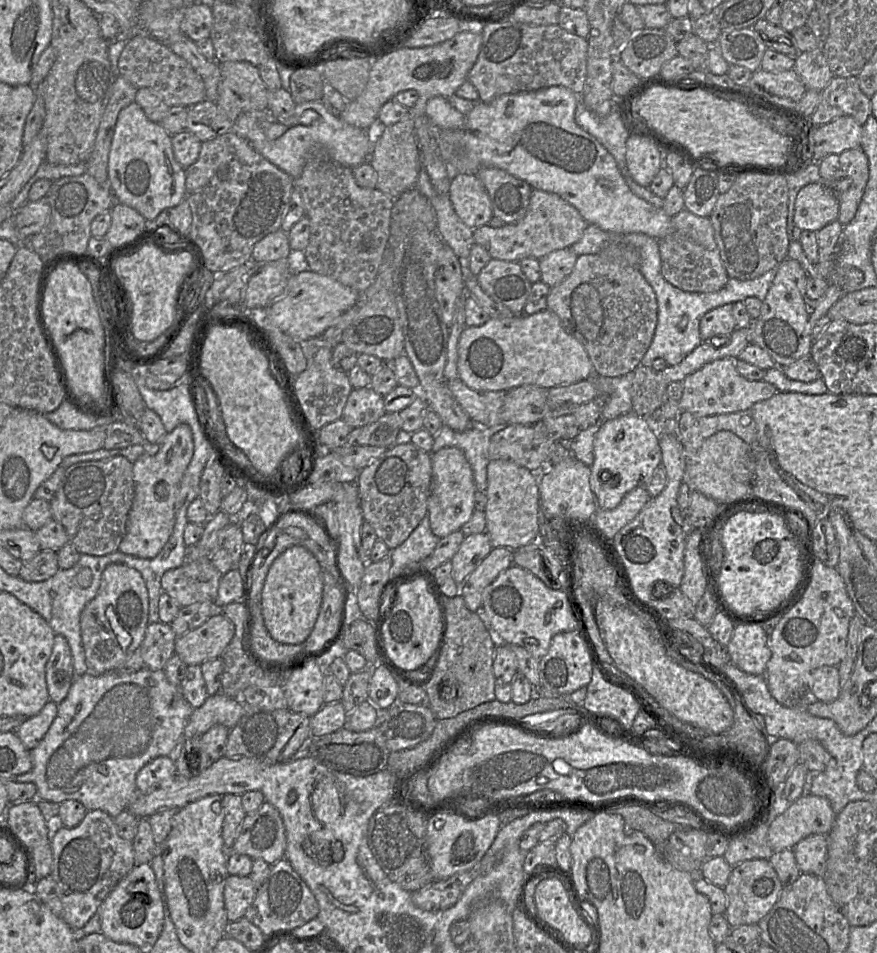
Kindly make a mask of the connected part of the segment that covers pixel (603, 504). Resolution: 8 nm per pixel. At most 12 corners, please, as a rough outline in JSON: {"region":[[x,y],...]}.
{"region":[[628,413],[594,436],[590,486],[615,509],[661,464],[659,432]]}

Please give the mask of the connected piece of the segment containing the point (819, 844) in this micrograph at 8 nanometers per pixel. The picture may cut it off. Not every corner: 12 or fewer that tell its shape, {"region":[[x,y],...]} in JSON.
{"region":[[811,834],[793,848],[801,873],[823,877],[827,835]]}

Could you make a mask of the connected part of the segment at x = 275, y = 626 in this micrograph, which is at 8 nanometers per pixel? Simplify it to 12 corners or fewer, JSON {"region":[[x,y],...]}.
{"region":[[292,546],[272,563],[261,610],[271,637],[302,644],[323,569]]}

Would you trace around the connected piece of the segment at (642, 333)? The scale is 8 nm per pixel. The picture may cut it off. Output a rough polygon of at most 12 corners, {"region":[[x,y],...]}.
{"region":[[578,256],[547,309],[593,376],[633,372],[657,325],[638,268]]}

